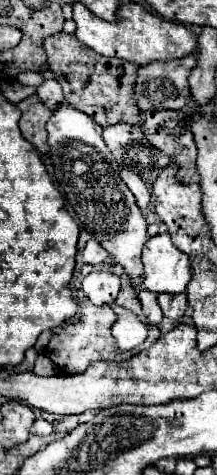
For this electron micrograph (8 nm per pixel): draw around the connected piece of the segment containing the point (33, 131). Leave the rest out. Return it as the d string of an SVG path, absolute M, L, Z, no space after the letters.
M32 95L32 97L26 97L24 101L18 103L18 107L22 109L22 135L42 153L42 155L48 155L50 149L48 149L48 141L46 141L46 129L44 125L48 123L48 117L52 115L52 111L40 101L38 95Z

